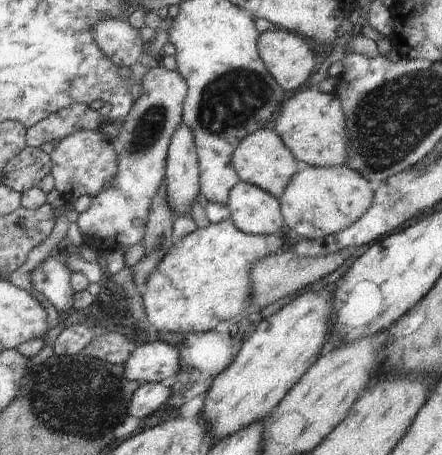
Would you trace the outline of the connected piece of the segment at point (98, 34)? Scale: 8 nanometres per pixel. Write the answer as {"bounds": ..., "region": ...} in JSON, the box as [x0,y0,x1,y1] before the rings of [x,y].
{"bounds":[93,19,145,67],"region":[[[101,19],[93,27],[96,43],[105,55],[119,67],[131,67],[137,62],[144,61],[145,47],[139,33],[129,22],[121,19]]]}

